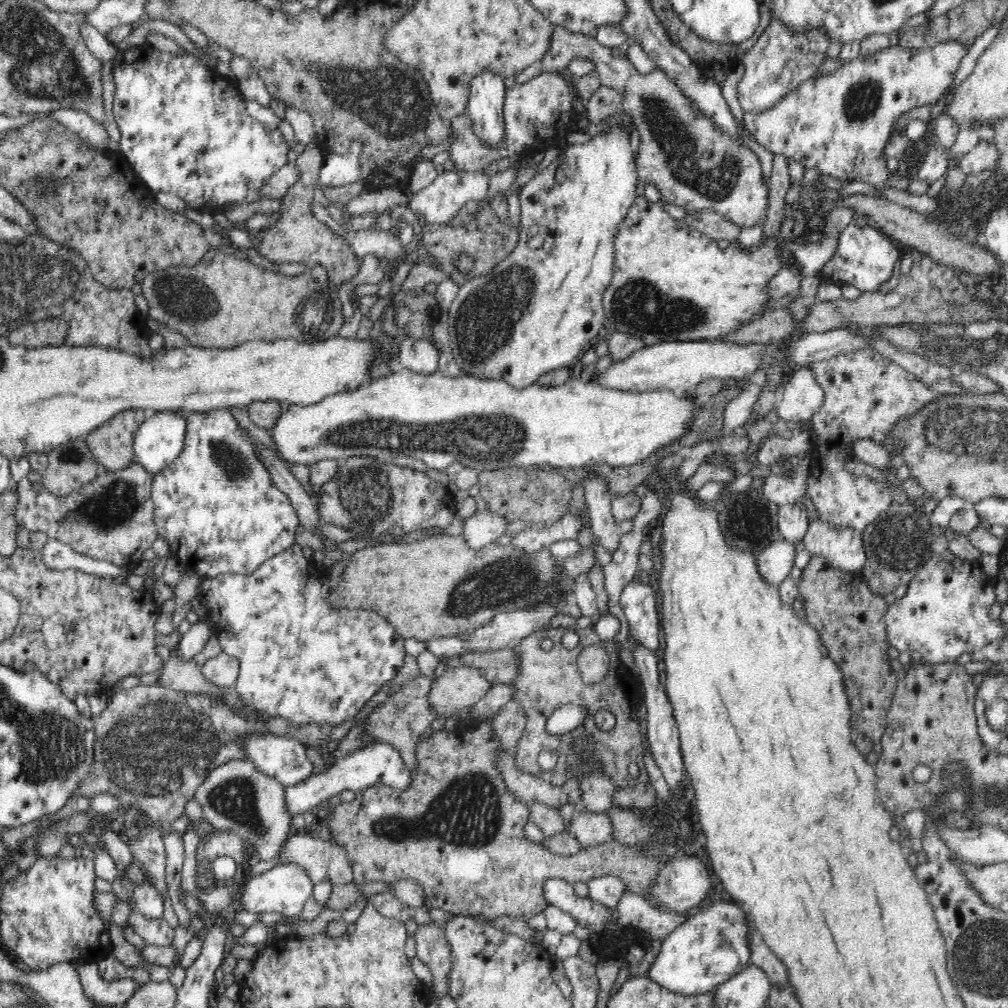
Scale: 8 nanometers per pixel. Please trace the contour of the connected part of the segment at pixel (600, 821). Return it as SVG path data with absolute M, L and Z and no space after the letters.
M580 809L572 817L572 822L565 826L583 847L602 845L610 840L612 823L604 813L594 814L587 809Z

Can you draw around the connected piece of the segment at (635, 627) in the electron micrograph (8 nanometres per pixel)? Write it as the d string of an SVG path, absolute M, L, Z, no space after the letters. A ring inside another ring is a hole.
M634 577L624 586L619 603L628 620L629 638L635 638L641 646L656 654L659 626L653 587Z

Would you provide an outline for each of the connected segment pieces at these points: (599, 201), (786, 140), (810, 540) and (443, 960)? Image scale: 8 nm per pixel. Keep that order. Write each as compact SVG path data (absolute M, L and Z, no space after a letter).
M618 123L610 126L603 134L593 136L591 140L574 147L569 146L561 150L560 154L552 158L546 168L534 176L523 187L520 194L521 229L519 230L519 242L513 252L502 260L493 270L492 274L486 278L482 277L466 278L459 285L458 294L455 295L454 302L449 308L449 332L450 348L454 360L462 370L462 374L476 376L478 378L488 378L492 380L505 380L510 386L518 388L530 386L539 382L540 376L556 368L570 366L578 359L584 346L594 343L604 334L606 330L605 307L602 304L602 297L609 287L614 276L614 241L617 240L618 230L621 229L622 222L628 216L632 204L638 197L636 195L636 185L638 182L637 166L635 165L635 147L630 142L626 126Z
M948 41L945 43L940 43L936 45L934 50L908 50L908 48L900 48L900 43L894 45L894 48L886 48L886 50L878 50L874 54L859 54L857 59L852 59L844 64L841 64L835 72L828 73L823 77L812 77L806 82L801 82L794 90L791 90L788 94L783 95L782 99L779 99L777 103L774 104L770 109L756 112L745 112L743 114L743 121L746 122L746 128L750 130L750 134L754 136L758 143L762 144L766 150L769 150L774 155L783 154L788 158L793 158L794 160L800 162L802 166L806 169L816 168L821 174L827 174L828 176L834 176L834 178L840 179L841 181L848 182L850 180L860 180L865 184L871 184L884 199L890 200L894 203L897 203L901 207L912 208L914 211L930 217L930 215L938 210L940 202L938 198L929 198L928 195L914 195L909 192L891 190L888 187L888 176L890 176L890 171L886 167L886 158L883 156L883 148L886 146L888 139L891 135L891 130L893 129L894 123L897 121L898 117L901 117L904 113L907 113L913 108L918 108L918 106L924 106L924 104L935 104L939 98L947 95L946 90L952 87L952 82L954 80L954 73L960 60L966 56L968 52L968 47L964 43L958 41Z
M817 519L809 524L803 542L806 552L824 557L840 571L860 572L865 565L863 533L849 526L835 528Z
M434 921L415 931L417 958L428 965L432 973L430 990L447 994L452 951L445 937L445 927Z

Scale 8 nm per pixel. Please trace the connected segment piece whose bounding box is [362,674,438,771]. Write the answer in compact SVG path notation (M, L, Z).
M422 674L418 675L417 678L405 681L398 692L392 693L386 702L379 705L368 714L366 719L362 720L363 734L369 738L393 744L401 752L401 758L404 759L405 765L410 771L415 766L418 739L438 719L438 715L430 707L428 699L432 684L433 680Z

